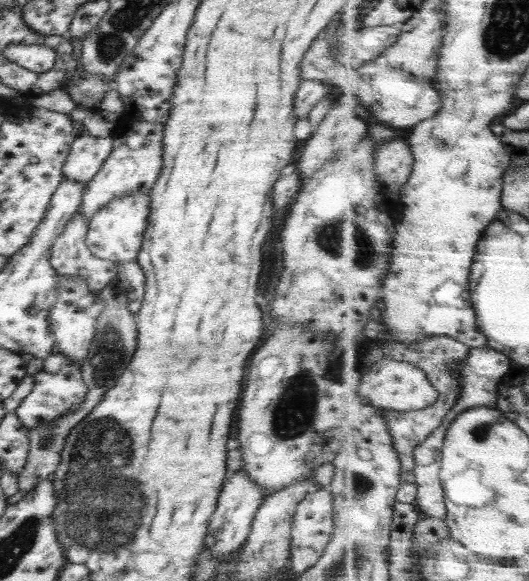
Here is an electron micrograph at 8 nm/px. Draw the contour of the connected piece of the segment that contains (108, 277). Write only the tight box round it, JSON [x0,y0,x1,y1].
[50,211,118,293]

